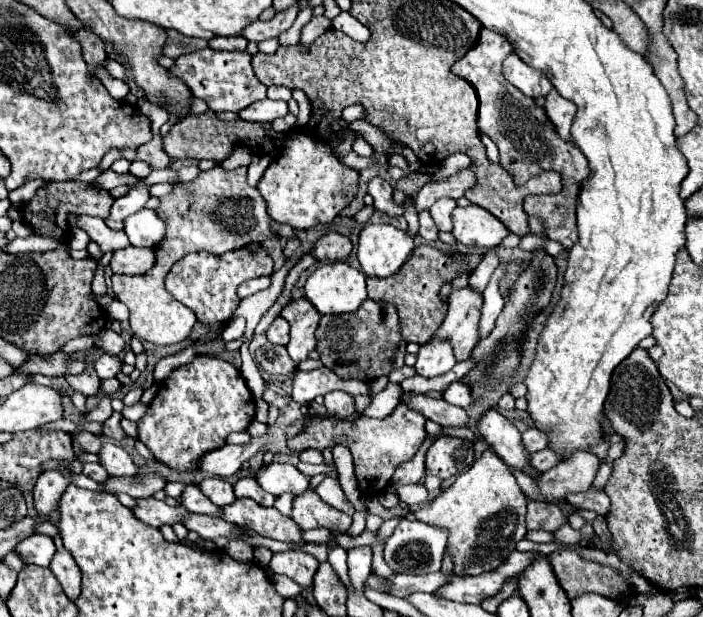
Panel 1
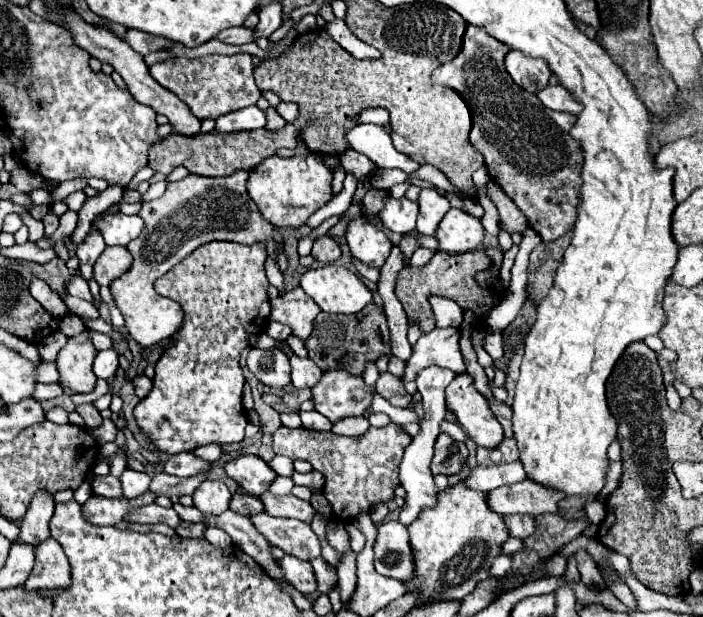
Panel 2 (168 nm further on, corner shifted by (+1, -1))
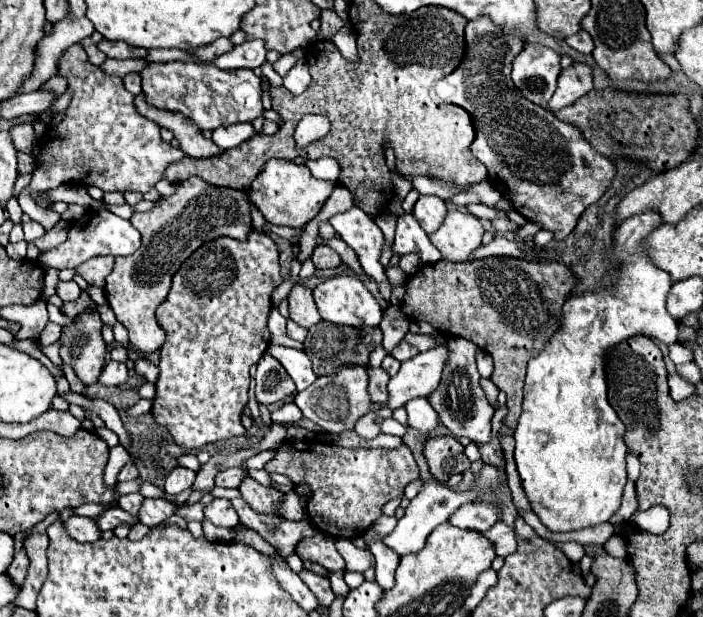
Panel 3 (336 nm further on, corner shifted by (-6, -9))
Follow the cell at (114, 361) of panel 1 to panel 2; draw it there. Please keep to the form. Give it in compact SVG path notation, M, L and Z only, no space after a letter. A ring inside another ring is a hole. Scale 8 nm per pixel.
M114 349L98 351L94 359L94 373L102 379L110 379L118 369L118 353Z

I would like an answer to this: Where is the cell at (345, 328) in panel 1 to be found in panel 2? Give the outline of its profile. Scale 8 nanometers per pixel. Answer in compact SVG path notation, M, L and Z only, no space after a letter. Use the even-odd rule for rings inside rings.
M376 303L366 305L360 313L354 315L324 315L320 313L314 323L314 331L310 339L304 343L308 349L308 357L322 371L348 371L350 375L364 375L366 363L376 363L378 357L392 357L390 347L390 329L386 323L386 313Z

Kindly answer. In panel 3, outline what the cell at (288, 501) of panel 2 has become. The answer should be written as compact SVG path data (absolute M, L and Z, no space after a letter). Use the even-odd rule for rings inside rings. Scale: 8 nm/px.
M245 475L243 483L239 485L239 491L243 493L243 499L251 505L251 509L261 513L273 513L281 501L281 493L277 489L265 487L251 479L249 475Z

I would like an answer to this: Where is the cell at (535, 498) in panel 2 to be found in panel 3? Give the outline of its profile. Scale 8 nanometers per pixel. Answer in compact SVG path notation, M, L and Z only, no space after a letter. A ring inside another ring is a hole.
M465 503L447 519L451 525L467 531L487 531L499 521L499 507L493 503Z

